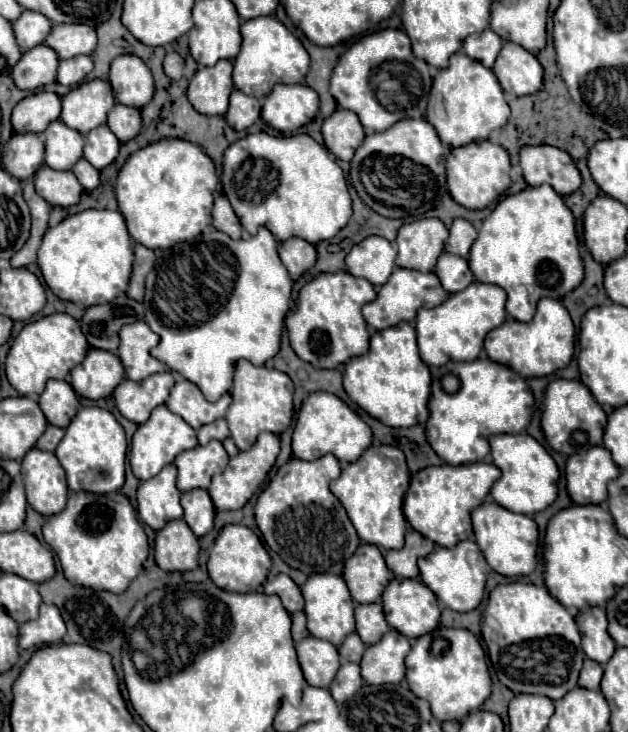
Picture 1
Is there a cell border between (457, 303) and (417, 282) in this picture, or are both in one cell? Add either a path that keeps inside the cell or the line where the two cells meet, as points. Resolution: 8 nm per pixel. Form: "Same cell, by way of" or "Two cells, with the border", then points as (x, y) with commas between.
Two cells, with the border (414, 322), (418, 310), (420, 308), (435, 308), (436, 306), (439, 306), (440, 304), (442, 304), (442, 302), (445, 302), (447, 300), (449, 293)

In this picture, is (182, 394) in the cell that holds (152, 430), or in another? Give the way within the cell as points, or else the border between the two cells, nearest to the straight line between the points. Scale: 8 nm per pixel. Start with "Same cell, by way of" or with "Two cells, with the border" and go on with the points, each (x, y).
Two cells, with the border (165, 404), (172, 412), (174, 412), (174, 414), (182, 416), (182, 418), (188, 424), (190, 424), (192, 428), (195, 428), (197, 431)

